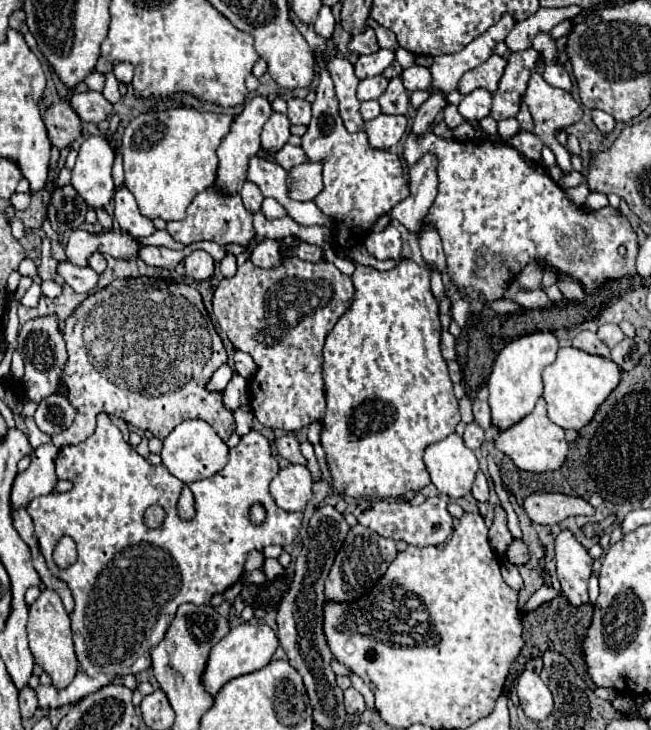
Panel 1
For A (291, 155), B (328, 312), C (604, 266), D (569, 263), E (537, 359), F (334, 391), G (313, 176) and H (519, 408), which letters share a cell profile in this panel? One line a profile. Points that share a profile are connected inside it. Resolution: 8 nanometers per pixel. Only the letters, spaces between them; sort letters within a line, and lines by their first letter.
A
B
C D
E H
F
G

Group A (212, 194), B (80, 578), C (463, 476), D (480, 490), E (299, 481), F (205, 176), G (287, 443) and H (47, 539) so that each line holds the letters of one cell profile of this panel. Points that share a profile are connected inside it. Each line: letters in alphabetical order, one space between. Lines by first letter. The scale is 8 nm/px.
A
B H
C
D
E
F
G

